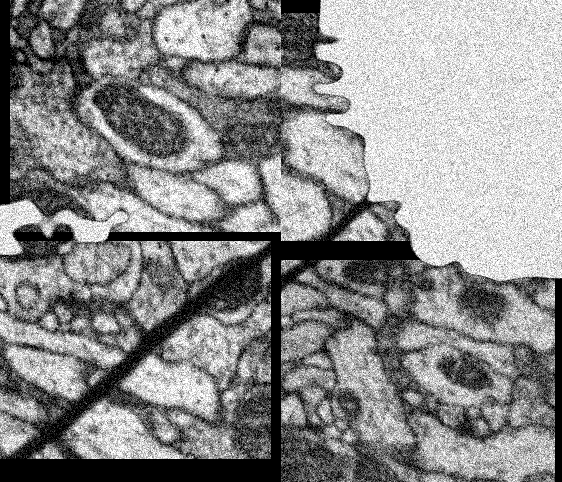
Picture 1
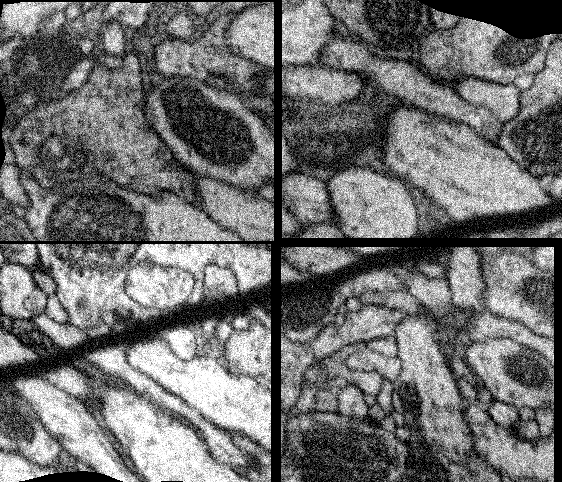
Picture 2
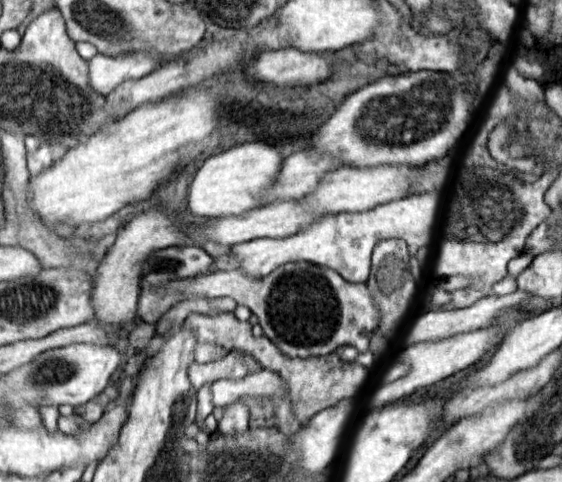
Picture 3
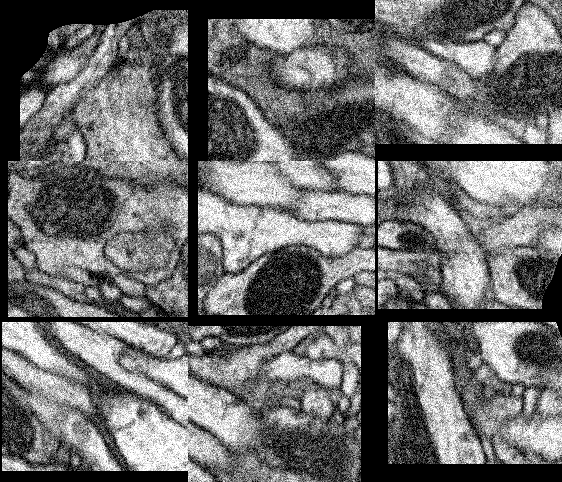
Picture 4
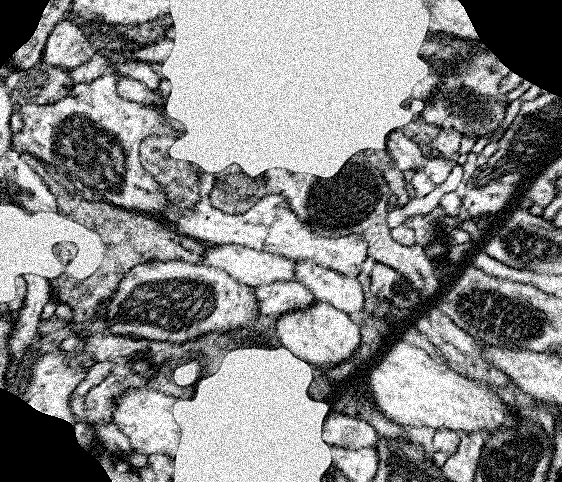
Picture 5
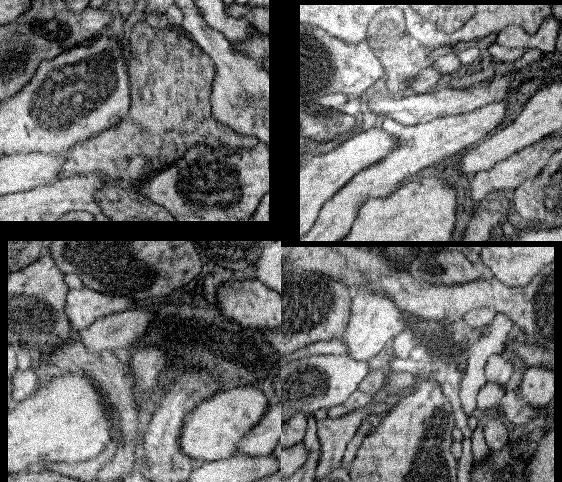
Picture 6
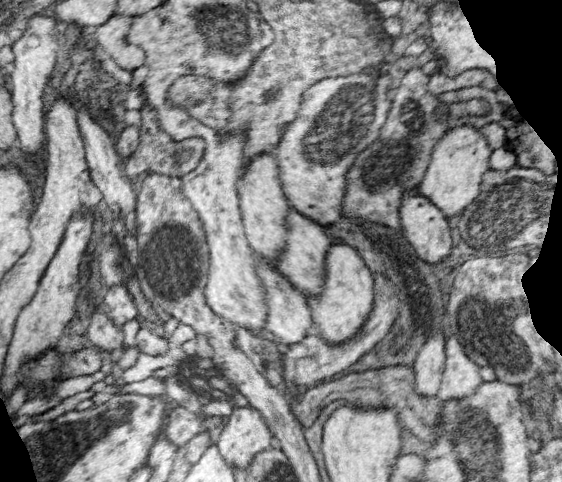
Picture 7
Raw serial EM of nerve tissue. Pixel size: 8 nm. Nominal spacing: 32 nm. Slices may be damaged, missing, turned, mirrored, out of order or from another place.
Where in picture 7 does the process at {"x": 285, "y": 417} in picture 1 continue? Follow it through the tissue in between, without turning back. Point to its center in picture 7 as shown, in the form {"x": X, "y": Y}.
{"x": 85, "y": 362}

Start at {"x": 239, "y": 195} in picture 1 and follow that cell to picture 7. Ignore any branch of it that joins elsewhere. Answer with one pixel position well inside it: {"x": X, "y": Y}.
{"x": 308, "y": 236}

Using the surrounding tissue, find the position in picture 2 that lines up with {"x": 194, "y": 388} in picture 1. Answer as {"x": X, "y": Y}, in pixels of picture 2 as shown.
{"x": 256, "y": 409}

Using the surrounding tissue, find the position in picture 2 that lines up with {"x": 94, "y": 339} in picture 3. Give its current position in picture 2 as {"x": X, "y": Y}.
{"x": 491, "y": 336}

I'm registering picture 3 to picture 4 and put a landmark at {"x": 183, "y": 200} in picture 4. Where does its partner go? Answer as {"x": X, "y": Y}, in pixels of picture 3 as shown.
{"x": 416, "y": 209}

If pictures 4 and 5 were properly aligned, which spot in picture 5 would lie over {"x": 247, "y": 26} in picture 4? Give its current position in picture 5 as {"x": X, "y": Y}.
{"x": 133, "y": 395}

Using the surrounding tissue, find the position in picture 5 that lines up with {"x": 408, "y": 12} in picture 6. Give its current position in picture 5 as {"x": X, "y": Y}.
{"x": 204, "y": 193}

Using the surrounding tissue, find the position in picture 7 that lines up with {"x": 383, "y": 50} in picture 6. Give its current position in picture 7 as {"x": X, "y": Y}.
{"x": 168, "y": 167}

